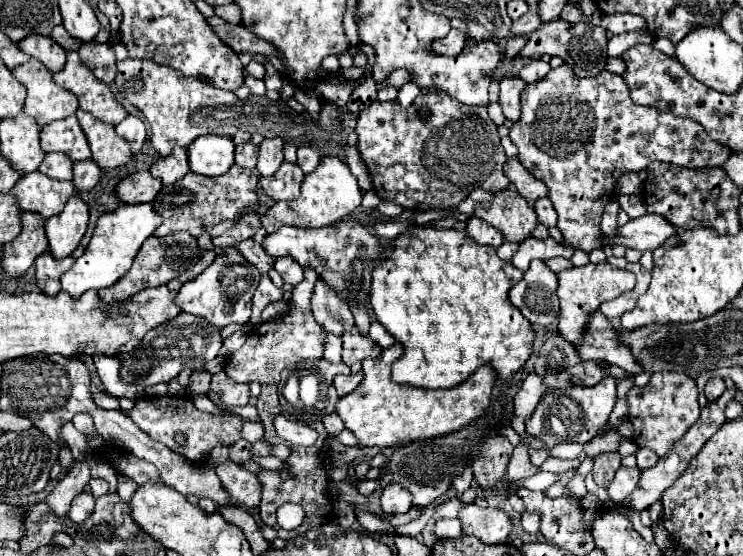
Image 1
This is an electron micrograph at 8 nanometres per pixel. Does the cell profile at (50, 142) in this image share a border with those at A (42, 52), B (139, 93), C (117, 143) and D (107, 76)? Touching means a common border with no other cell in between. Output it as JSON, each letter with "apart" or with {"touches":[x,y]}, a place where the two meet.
{"A":"apart","B":"apart","C":{"touches":[84,135]},"D":"apart"}

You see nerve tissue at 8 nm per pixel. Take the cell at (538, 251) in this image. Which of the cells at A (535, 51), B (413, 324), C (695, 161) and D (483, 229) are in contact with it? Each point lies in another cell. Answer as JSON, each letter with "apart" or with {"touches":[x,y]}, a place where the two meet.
{"A":"apart","B":{"touches":[516,266]},"C":{"touches":[569,244]},"D":"apart"}

